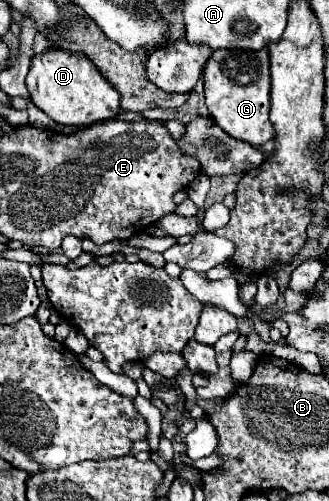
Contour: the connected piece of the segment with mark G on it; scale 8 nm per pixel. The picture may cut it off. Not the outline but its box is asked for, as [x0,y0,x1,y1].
[204,49,274,145]

